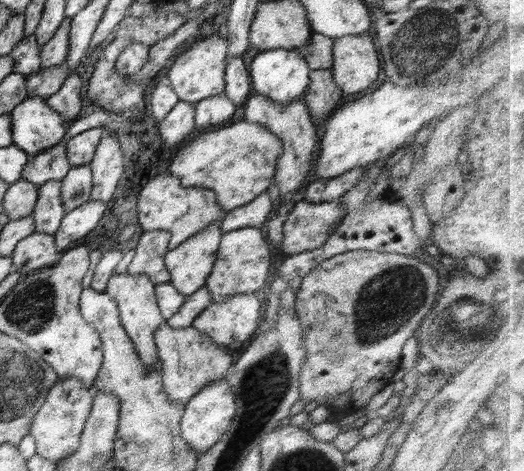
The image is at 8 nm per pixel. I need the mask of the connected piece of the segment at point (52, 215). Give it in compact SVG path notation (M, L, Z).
M50 180L37 189L38 199L31 213L36 232L55 234L66 214L61 200L61 181Z

